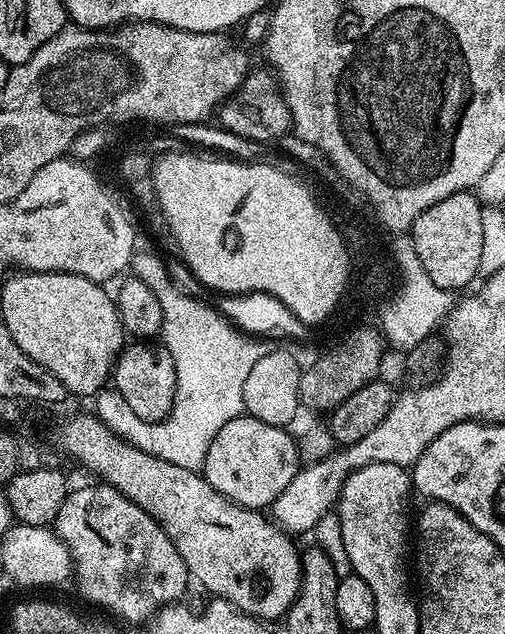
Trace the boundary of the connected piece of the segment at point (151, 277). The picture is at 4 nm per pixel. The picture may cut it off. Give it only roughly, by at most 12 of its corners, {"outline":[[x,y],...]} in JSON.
{"outline":[[151,252],[134,279],[163,307],[175,401],[157,423],[100,420],[145,454],[199,472],[244,415],[249,370],[269,351],[178,292]]}

